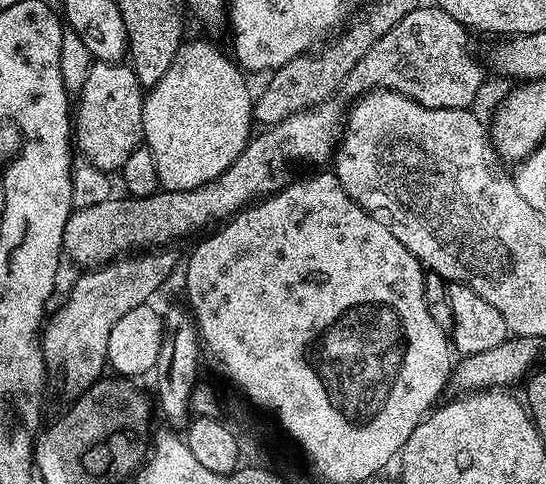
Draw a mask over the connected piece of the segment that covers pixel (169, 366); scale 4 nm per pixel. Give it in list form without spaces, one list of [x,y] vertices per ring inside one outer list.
[[[172,308],[169,312],[163,313],[164,337],[162,338],[162,350],[158,350],[158,362],[154,369],[156,376],[156,396],[158,401],[158,412],[164,415],[163,423],[173,430],[187,429],[190,423],[190,401],[194,386],[201,379],[200,376],[200,352],[202,356],[202,345],[200,343],[200,333],[196,330],[196,321],[192,314],[185,308]]]

